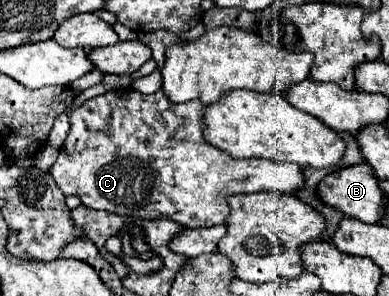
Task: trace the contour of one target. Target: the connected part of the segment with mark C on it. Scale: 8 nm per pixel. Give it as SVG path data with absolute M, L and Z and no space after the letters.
M131 87L107 91L85 101L69 115L69 135L49 173L63 195L77 195L81 197L83 205L91 209L103 209L109 213L141 219L167 217L181 223L185 229L223 225L231 211L225 199L229 195L255 193L263 189L293 195L305 187L305 175L297 163L233 159L227 151L213 147L203 135L205 109L207 105L203 105L199 99L179 105L171 103L163 91L153 95L143 95Z

